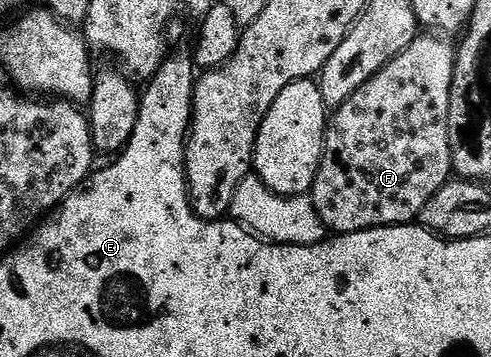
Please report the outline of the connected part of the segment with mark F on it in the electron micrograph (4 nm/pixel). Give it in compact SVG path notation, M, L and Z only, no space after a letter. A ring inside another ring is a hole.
M419 33L412 41L412 45L408 45L408 49L404 49L404 53L400 53L392 61L388 61L388 65L384 65L384 69L380 69L380 73L376 73L376 77L372 77L372 81L360 85L360 89L356 89L356 93L352 93L352 97L348 97L348 101L333 108L332 114L326 120L322 160L320 169L316 173L312 192L314 208L327 232L334 235L347 235L377 227L404 227L413 224L421 216L424 205L428 205L428 201L432 201L432 197L436 197L436 193L445 183L451 182L454 166L452 165L452 145L448 137L448 109L450 108L450 90L454 80L456 47L446 39L449 38L438 33Z

